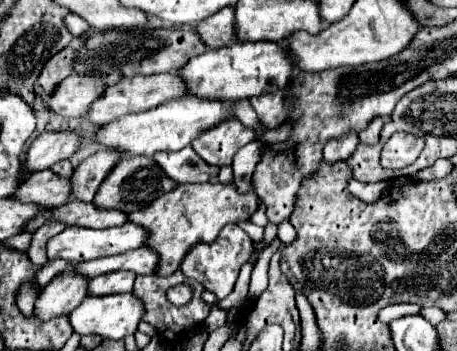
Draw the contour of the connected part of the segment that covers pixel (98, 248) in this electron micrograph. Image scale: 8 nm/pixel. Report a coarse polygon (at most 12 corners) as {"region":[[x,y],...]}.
{"region":[[126,222],[70,226],[48,240],[48,260],[68,264],[140,248],[146,230]]}

